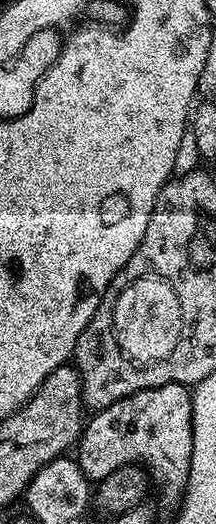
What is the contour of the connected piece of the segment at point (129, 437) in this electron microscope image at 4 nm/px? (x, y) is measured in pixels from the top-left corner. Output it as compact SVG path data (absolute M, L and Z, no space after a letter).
M166 383L153 389L145 389L125 397L121 401L113 401L103 411L94 412L86 420L83 433L77 444L77 462L88 480L98 481L109 477L113 469L121 469L130 463L138 463L144 468L150 482L163 487L163 499L172 505L182 500L187 489L189 469L193 457L193 429L191 428L191 391L182 383Z

